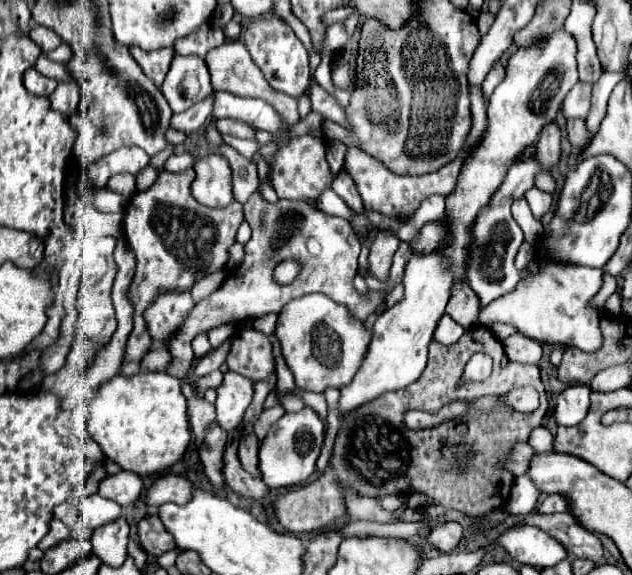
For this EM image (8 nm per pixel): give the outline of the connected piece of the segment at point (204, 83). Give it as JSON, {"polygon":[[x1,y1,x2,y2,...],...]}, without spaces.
{"polygon":[[176,54,162,84,162,94,166,96,172,112,180,114,188,110,210,92,210,72,204,58]]}

